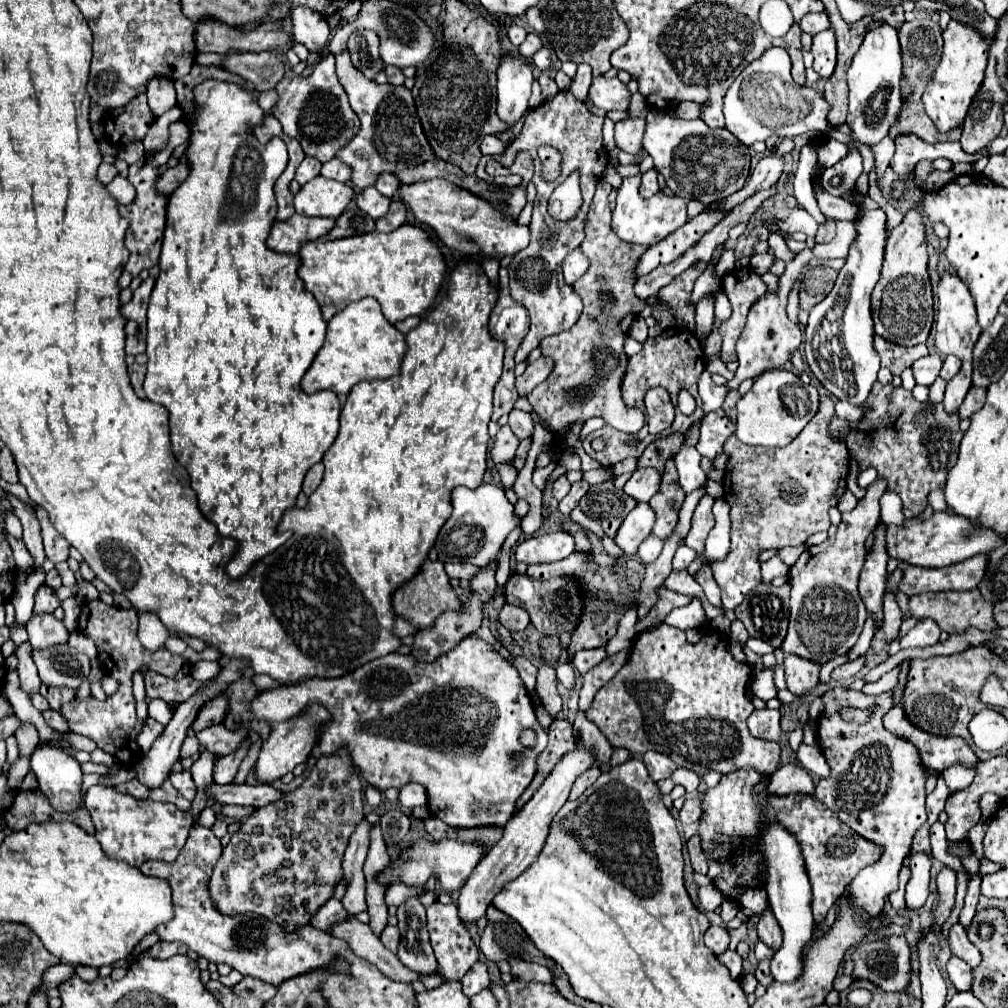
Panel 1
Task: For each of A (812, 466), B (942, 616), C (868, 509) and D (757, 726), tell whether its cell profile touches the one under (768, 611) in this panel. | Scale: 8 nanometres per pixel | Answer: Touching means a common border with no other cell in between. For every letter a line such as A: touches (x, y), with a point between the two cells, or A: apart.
A: touches (747, 594)
B: apart
C: touches (785, 635)
D: apart

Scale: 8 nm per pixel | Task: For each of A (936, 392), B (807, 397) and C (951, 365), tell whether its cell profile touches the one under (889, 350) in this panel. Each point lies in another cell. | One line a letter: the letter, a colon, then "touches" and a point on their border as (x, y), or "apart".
A: apart
B: apart
C: apart

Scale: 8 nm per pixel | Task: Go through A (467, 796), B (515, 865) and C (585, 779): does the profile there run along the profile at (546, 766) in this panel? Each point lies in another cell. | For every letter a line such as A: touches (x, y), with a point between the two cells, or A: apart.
A: touches (536, 770)
B: touches (546, 777)
C: apart

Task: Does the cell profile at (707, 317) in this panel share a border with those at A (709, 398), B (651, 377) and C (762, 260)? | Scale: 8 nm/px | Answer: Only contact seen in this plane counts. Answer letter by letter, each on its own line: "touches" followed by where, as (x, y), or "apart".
A: apart
B: touches (697, 337)
C: apart

